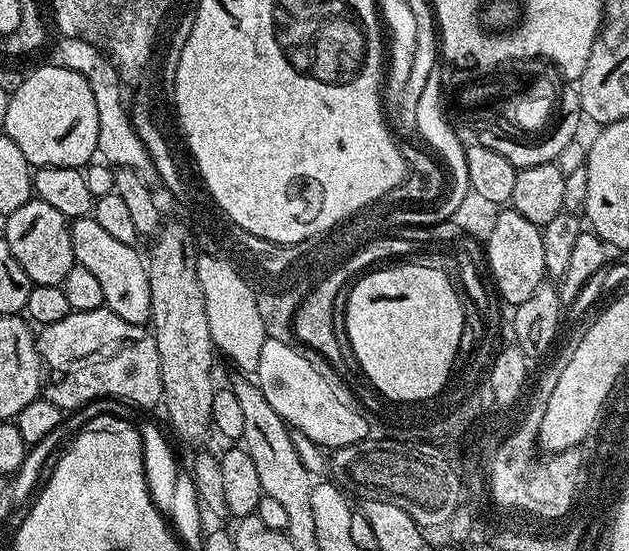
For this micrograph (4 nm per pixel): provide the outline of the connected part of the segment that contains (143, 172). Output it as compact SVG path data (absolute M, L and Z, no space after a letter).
M62 37L58 39L58 44L54 47L52 63L55 67L72 69L76 73L80 73L80 77L84 77L84 81L88 81L88 89L92 89L92 97L96 97L96 113L100 117L97 154L115 169L123 167L136 173L136 177L141 179L157 180L158 174L152 165L152 157L148 157L148 149L144 149L144 141L140 141L139 136L132 137L132 135L138 134L130 120L128 103L118 103L118 99L106 99L106 83L102 83L102 81L106 81L106 79L102 79L106 73L106 59L102 59L102 55L94 55L94 51L90 51L90 47L86 47L86 43L70 43L65 37Z

